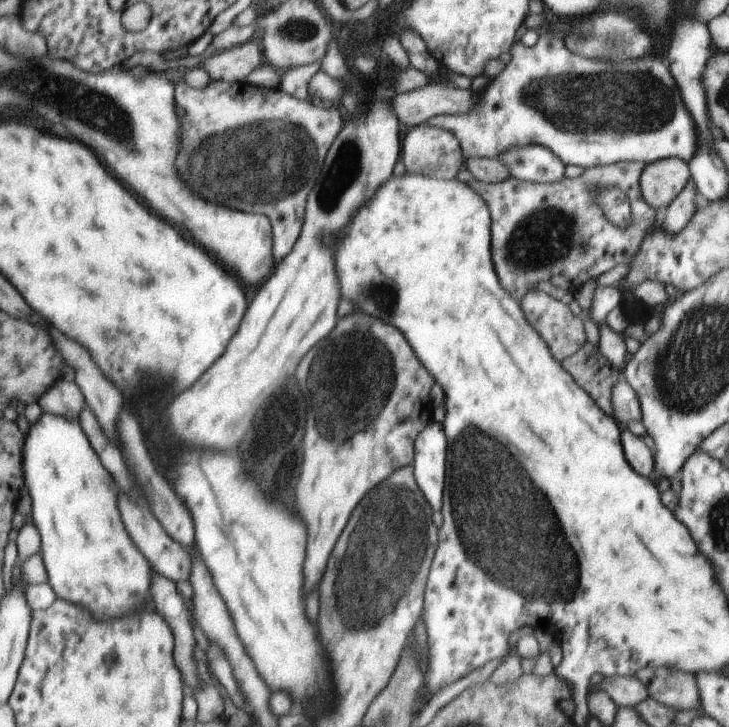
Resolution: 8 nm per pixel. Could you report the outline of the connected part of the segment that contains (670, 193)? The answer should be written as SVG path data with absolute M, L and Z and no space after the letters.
M669 157L645 166L640 177L641 192L649 206L663 213L691 178L692 170L684 159Z

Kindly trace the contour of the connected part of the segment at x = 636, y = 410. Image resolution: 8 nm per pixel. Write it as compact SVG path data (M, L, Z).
M621 378L612 388L614 417L625 427L631 421L641 421L640 396Z

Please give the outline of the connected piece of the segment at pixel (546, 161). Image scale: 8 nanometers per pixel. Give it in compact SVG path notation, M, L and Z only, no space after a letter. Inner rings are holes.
M515 145L499 157L511 179L554 183L565 177L565 165L541 145Z

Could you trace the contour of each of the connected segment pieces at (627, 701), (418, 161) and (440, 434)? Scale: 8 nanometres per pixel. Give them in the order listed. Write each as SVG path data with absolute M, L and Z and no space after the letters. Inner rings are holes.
M636 676L604 677L598 686L590 686L590 691L596 689L604 690L618 708L636 707L653 695L653 688L648 688Z
M428 123L417 125L406 134L406 150L402 154L402 160L408 172L436 179L455 179L458 170L464 167L464 156L457 136L452 131Z
M431 423L416 441L416 457L411 468L417 486L434 511L442 508L446 483L446 456L448 438L440 423Z

